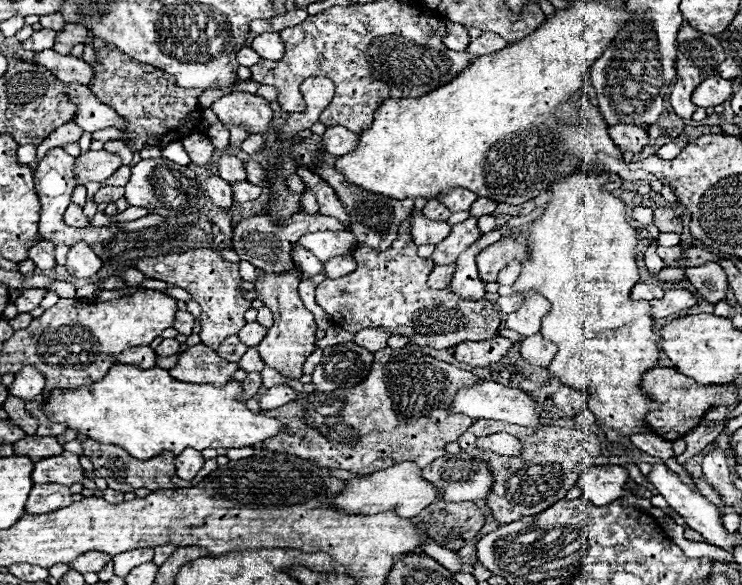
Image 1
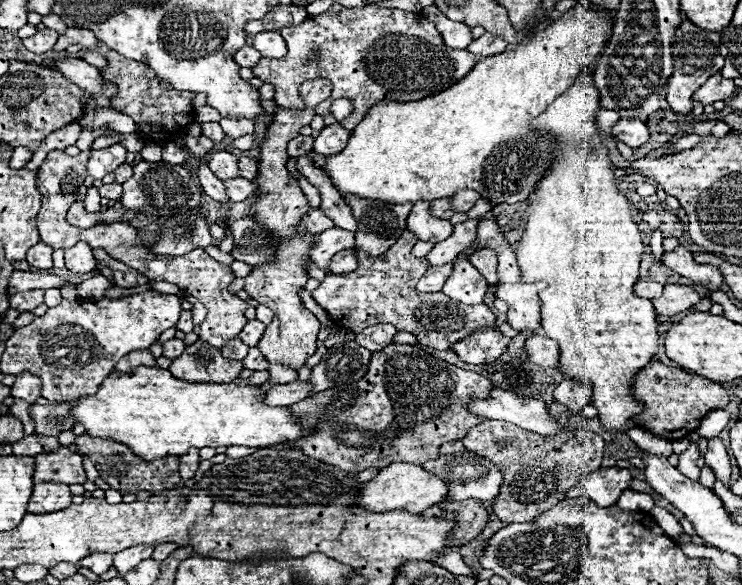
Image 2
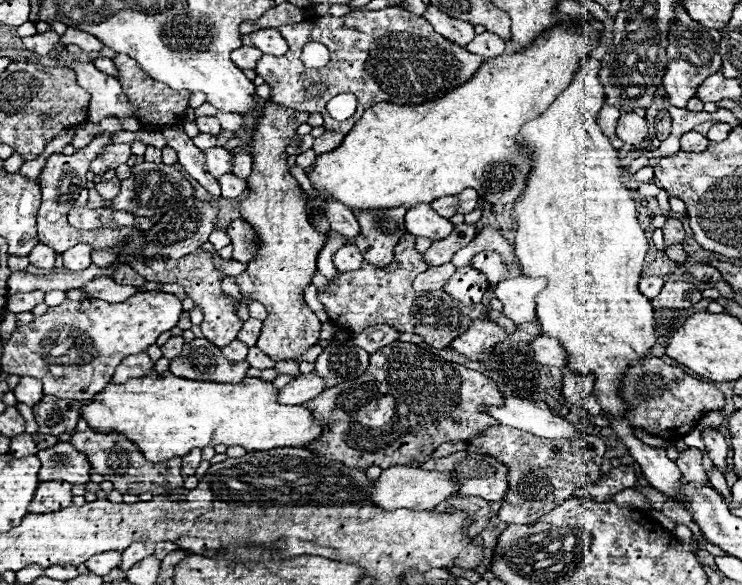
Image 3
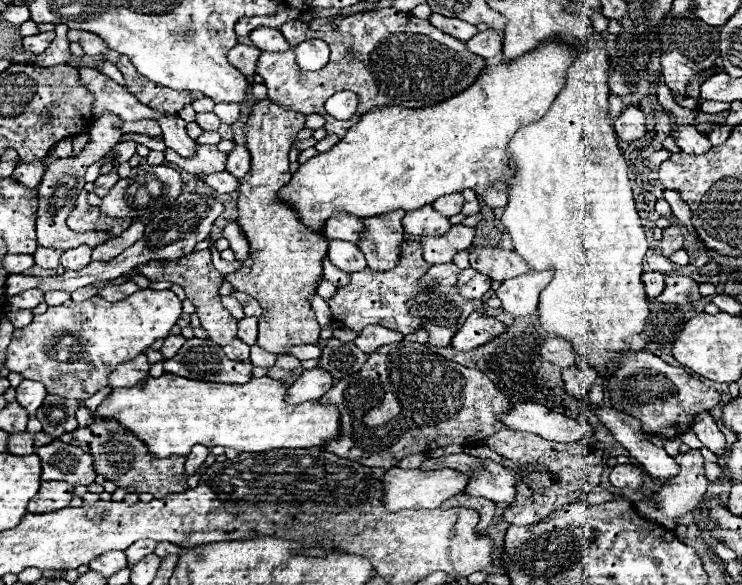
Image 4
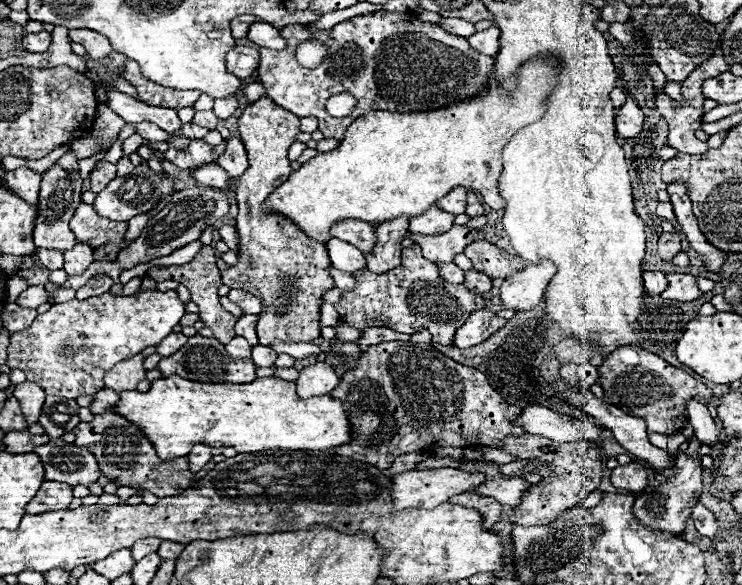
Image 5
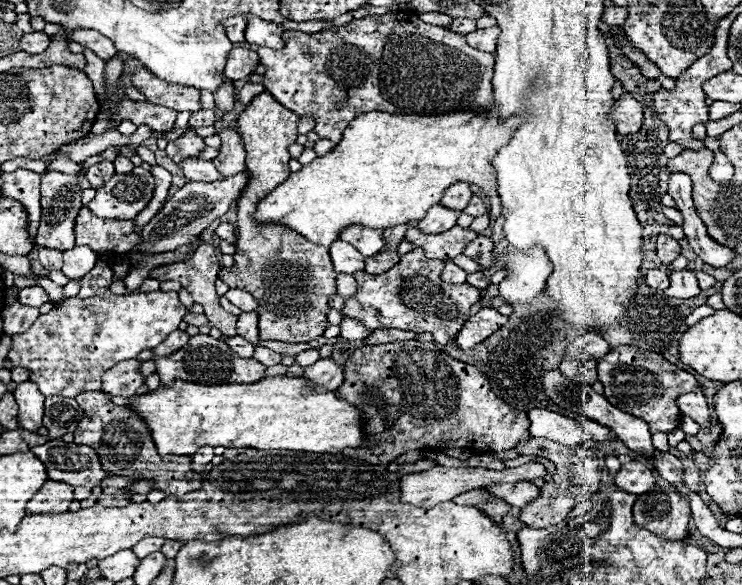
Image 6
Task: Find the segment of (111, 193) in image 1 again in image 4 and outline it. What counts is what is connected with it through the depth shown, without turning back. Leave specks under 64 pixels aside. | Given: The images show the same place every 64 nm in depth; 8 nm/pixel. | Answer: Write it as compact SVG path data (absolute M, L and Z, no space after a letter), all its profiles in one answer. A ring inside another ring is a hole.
M108 172L108 174L100 174L98 178L96 178L96 182L94 182L94 192L100 196L100 198L104 198L108 192L110 192L110 188L114 188L112 184L118 180L118 174L116 172Z

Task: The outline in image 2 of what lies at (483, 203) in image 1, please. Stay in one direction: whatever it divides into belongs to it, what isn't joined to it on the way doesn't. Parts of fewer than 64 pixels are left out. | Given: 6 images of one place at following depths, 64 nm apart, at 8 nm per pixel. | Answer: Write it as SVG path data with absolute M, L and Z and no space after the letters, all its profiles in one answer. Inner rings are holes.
M480 198L480 200L472 206L472 210L468 212L468 218L478 218L478 220L480 220L480 218L484 218L492 208L494 208L494 206L492 206L492 202L490 202L488 198Z

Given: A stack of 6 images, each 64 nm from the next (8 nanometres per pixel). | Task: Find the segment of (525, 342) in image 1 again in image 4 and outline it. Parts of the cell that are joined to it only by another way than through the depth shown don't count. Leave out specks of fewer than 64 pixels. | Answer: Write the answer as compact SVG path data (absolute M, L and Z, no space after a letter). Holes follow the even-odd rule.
M550 338L550 340L544 340L542 346L538 346L540 354L542 354L542 360L546 362L554 362L558 364L560 368L568 368L568 366L574 366L576 362L576 354L572 354L572 348L566 340L562 338Z

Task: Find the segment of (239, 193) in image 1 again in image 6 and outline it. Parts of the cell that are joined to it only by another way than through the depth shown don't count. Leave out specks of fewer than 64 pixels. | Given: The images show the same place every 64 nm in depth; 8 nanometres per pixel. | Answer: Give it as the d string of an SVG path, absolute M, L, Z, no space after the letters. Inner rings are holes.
M184 160L180 164L184 170L184 176L198 182L220 182L224 176L216 170L216 166L210 160Z

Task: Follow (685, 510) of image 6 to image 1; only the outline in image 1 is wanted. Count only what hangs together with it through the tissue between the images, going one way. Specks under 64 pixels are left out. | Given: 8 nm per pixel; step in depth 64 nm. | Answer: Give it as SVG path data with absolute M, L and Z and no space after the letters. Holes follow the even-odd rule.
M706 422L698 424L694 430L690 430L690 434L684 436L684 442L686 442L686 452L682 456L678 456L680 462L686 462L690 460L692 456L700 454L708 444L714 442L714 438L722 432L722 426L706 426Z

